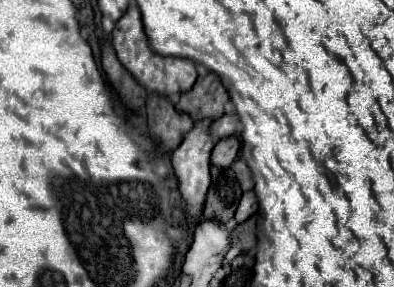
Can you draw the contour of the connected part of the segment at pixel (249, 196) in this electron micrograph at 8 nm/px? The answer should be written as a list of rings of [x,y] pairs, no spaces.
[[[244,191],[242,199],[240,199],[240,205],[238,205],[238,209],[236,209],[236,221],[238,221],[238,223],[246,221],[256,209],[258,209],[256,193],[254,193],[254,191]]]

